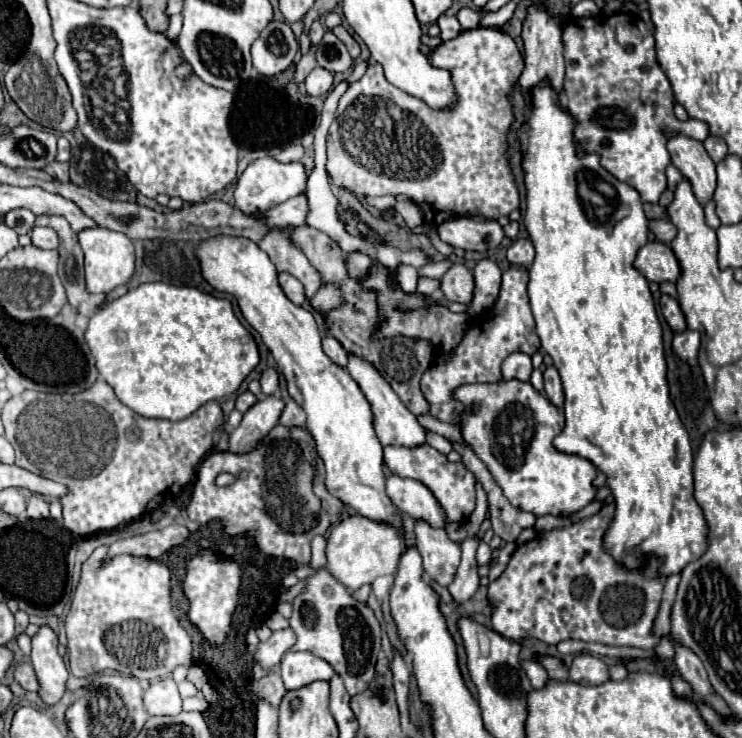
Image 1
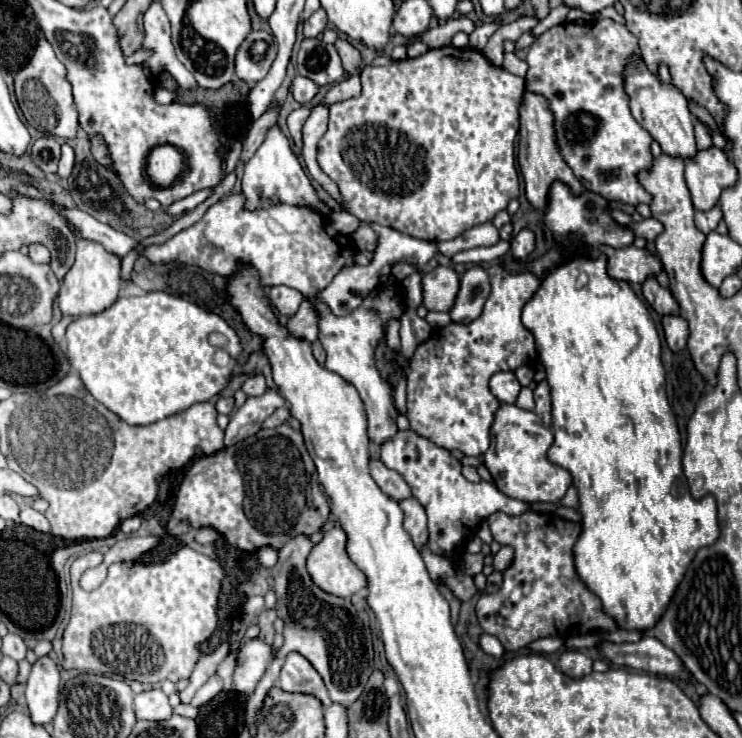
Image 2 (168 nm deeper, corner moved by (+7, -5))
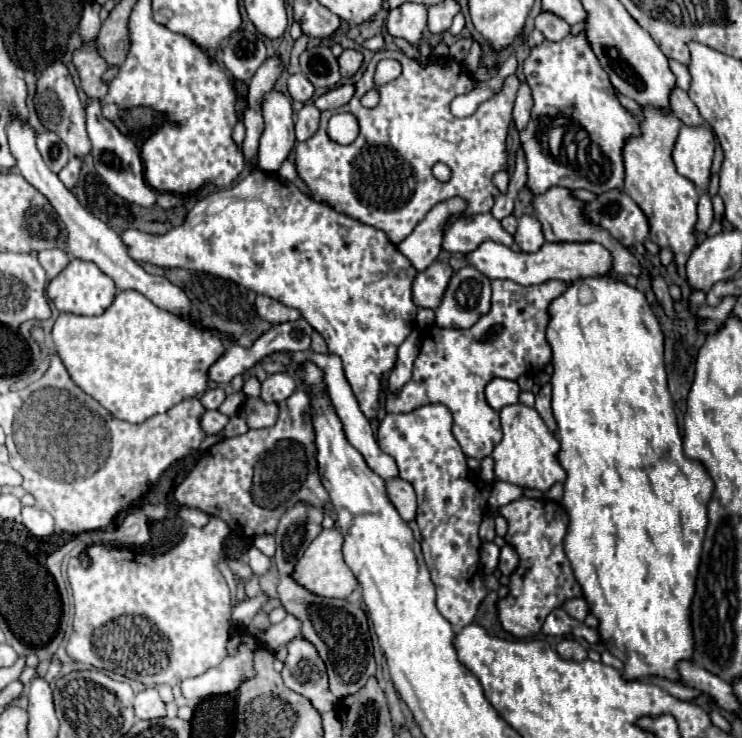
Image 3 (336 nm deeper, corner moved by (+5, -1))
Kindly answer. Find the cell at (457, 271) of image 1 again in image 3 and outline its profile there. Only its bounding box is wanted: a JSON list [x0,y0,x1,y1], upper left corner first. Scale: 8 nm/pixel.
[412,261,452,309]

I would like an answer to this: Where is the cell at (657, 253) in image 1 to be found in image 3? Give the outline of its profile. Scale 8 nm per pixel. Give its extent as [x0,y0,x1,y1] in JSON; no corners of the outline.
[466,241,612,285]

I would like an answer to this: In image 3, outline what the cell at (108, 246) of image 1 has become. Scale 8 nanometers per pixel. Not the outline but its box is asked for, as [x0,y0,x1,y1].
[46,259,116,315]

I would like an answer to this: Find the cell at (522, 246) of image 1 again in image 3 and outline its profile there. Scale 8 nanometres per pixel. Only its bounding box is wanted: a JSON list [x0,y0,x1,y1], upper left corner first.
[514,215,544,253]

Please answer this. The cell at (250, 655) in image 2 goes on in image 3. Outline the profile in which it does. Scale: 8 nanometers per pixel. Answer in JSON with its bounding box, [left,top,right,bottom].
[196,647,254,697]

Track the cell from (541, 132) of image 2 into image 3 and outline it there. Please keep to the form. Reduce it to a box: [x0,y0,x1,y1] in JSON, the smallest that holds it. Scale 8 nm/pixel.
[534,187,642,275]

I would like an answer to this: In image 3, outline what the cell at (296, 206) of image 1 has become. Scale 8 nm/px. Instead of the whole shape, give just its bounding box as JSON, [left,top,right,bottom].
[120,171,418,419]

